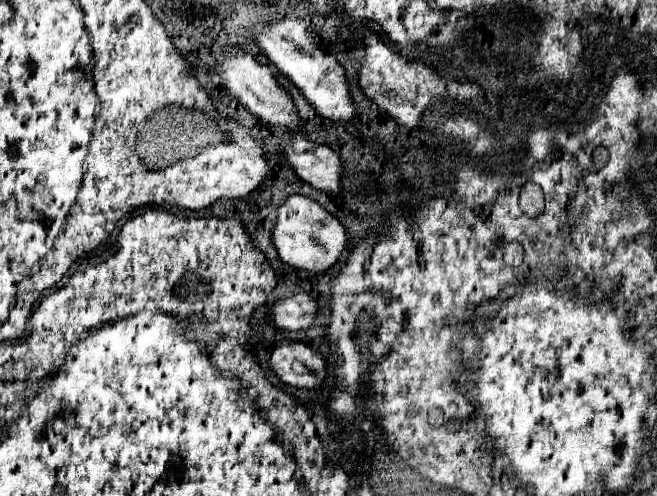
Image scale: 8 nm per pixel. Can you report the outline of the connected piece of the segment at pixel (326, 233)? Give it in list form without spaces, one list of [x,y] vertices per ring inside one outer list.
[[[290,196],[278,208],[278,220],[272,232],[272,242],[284,264],[298,270],[324,274],[336,264],[342,250],[346,248],[346,228],[336,216],[332,216],[314,200],[306,196]]]

